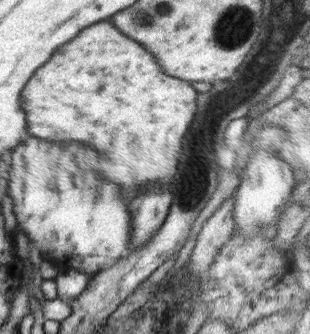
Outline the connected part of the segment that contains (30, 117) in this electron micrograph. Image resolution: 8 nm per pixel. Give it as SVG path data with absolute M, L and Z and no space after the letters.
M103 20L95 25L89 25L87 29L79 32L73 41L69 41L69 45L63 45L57 53L53 53L53 57L45 65L41 65L41 69L37 69L37 73L33 73L33 76L25 83L24 89L21 90L21 109L24 109L27 117L29 136L61 143L79 141L79 143L89 146L93 152L97 152L101 156L101 171L97 171L97 173L103 173L103 177L107 177L109 181L113 181L121 187L123 197L128 200L136 197L136 193L146 185L168 185L170 189L173 189L172 180L177 172L177 156L182 150L183 137L196 114L197 105L195 103L197 103L197 91L191 86L190 81L165 74L161 69L161 64L157 63L157 58L143 44L120 32L109 21Z

